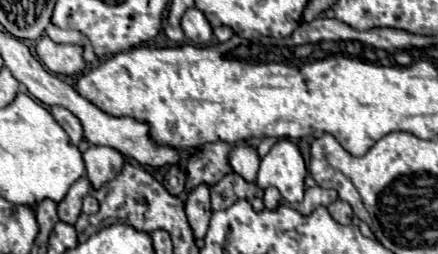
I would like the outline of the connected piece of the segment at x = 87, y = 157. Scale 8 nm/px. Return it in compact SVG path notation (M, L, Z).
M92 144L82 154L82 158L84 158L84 166L86 166L86 178L94 190L104 186L108 180L114 180L126 164L124 156L110 146Z

